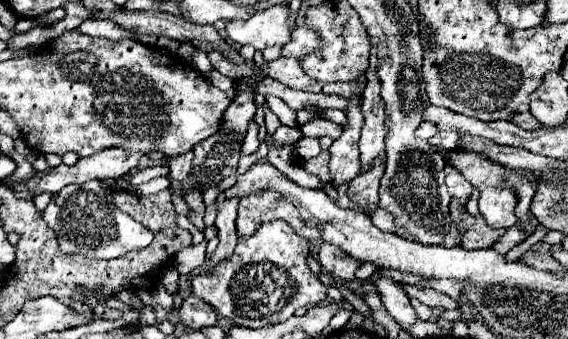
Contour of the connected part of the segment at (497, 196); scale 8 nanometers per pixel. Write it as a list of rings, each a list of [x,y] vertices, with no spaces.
[[[484,189],[480,193],[480,213],[484,215],[486,223],[494,229],[512,227],[518,223],[514,213],[518,205],[518,197],[512,189]]]

